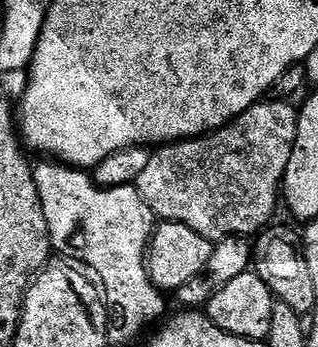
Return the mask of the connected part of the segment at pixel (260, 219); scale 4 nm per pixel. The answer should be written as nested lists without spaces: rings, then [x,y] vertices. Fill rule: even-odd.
[[[285,99],[262,100],[256,105],[252,105],[247,111],[240,113],[234,121],[229,122],[223,129],[217,130],[203,137],[194,137],[168,145],[162,145],[150,156],[147,168],[143,170],[143,175],[139,175],[139,179],[135,182],[137,189],[143,195],[143,199],[147,203],[147,207],[151,207],[154,218],[161,221],[178,221],[187,227],[191,227],[195,231],[199,231],[199,235],[203,235],[207,240],[214,243],[223,241],[227,237],[247,237],[252,238],[254,235],[260,234],[261,230],[270,224],[269,216],[273,213],[277,201],[279,205],[279,185],[278,182],[285,176],[285,168],[293,154],[293,145],[297,141],[297,115],[298,106],[290,103]]]

